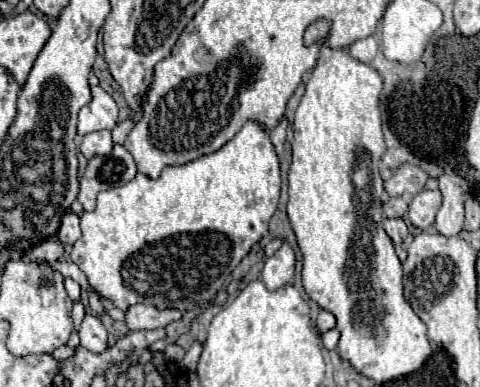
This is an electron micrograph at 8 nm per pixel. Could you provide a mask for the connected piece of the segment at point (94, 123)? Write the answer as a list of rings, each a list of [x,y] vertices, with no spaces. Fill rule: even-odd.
[[[91,87],[91,93],[93,93],[91,103],[81,107],[79,111],[79,123],[77,123],[79,135],[101,131],[101,129],[113,129],[117,121],[119,109],[113,97],[101,87]]]

